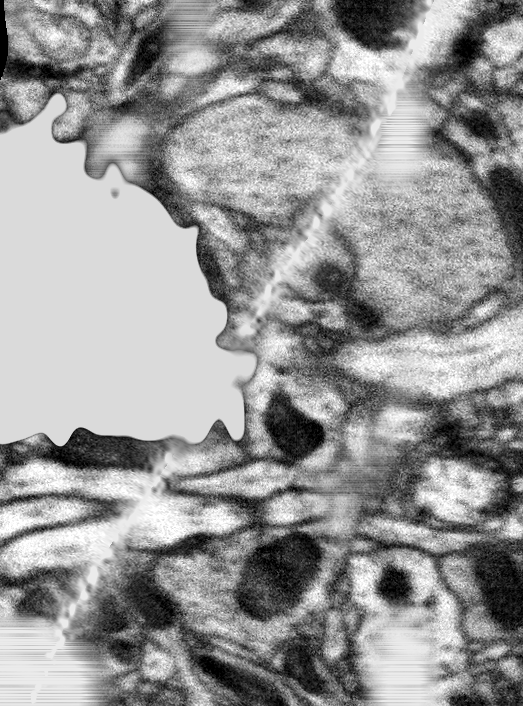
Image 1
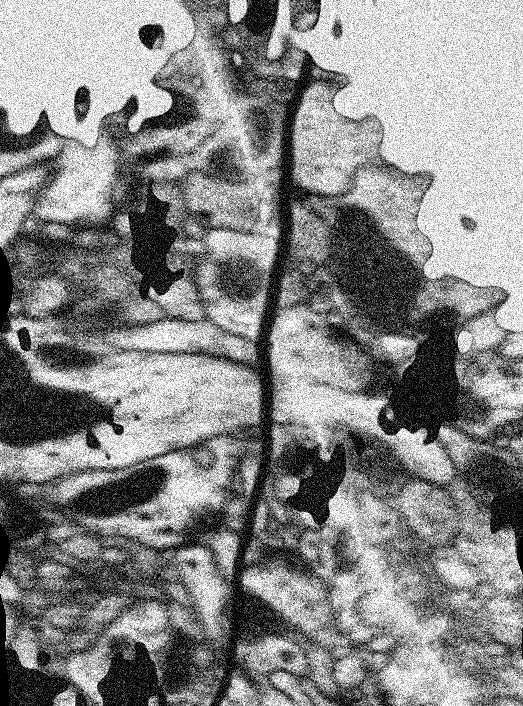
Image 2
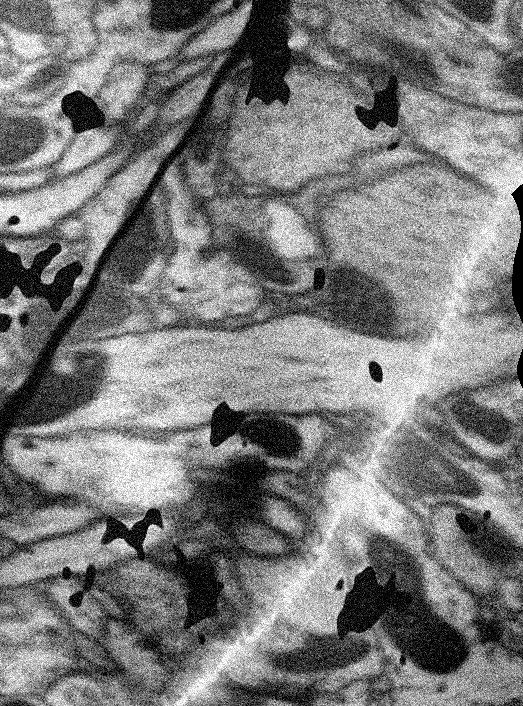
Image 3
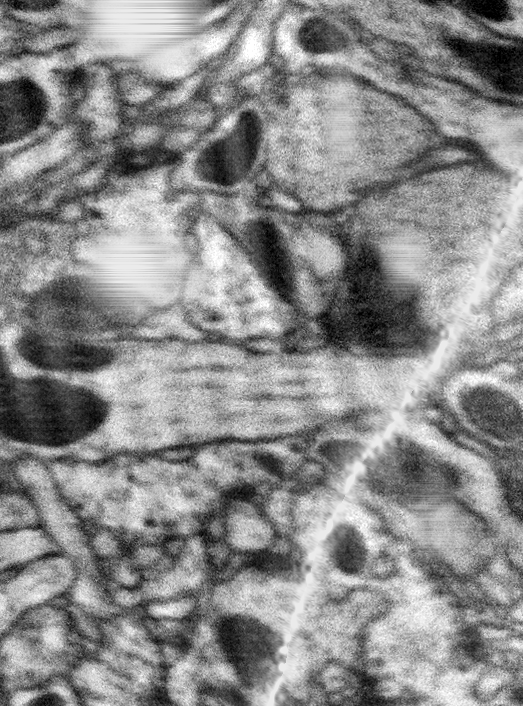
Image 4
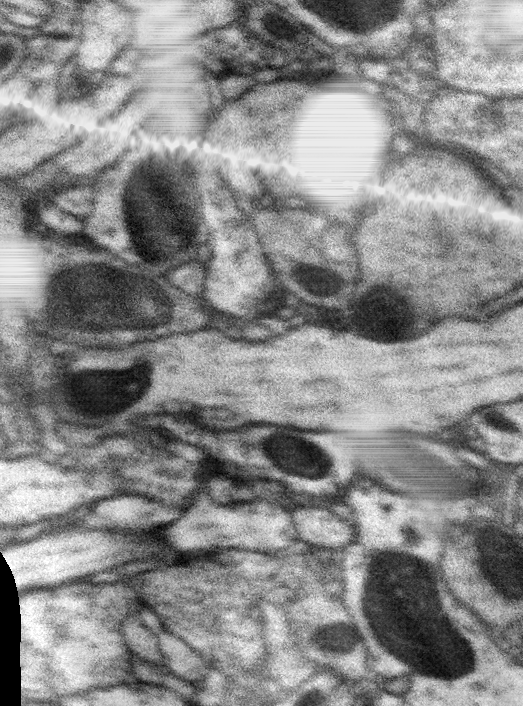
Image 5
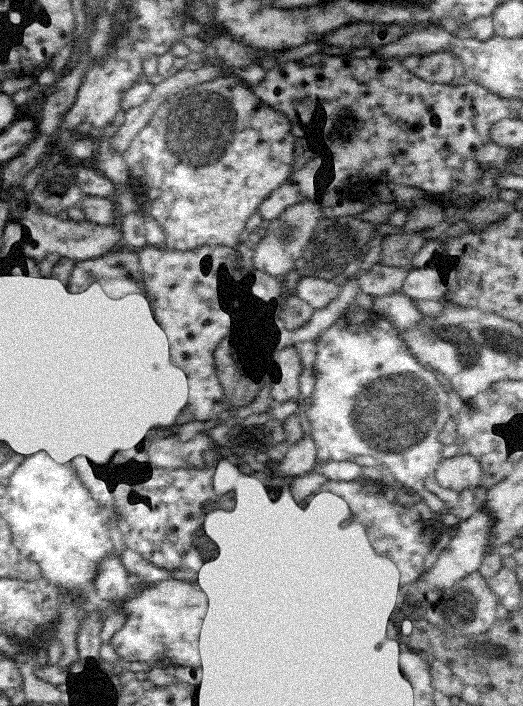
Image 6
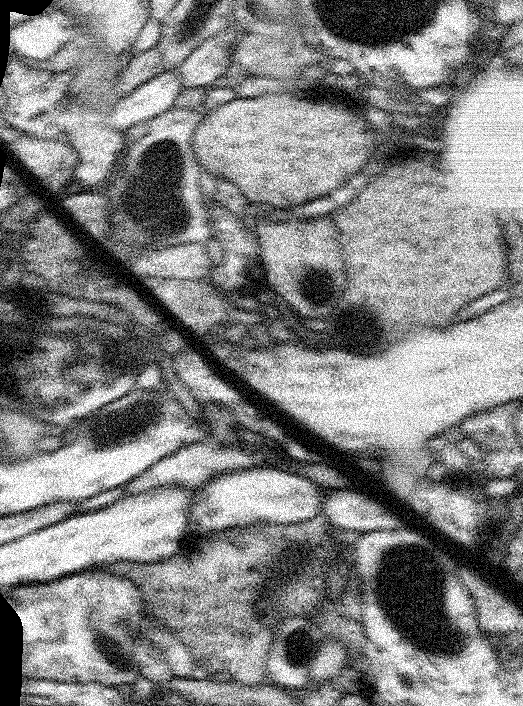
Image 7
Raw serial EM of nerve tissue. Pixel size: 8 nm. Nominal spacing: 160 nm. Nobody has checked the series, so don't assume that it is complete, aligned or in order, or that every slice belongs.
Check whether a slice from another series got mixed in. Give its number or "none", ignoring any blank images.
6

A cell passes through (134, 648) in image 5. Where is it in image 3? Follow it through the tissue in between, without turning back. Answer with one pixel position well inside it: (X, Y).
(88, 616)

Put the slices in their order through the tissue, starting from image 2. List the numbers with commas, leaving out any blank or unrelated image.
2, 4, 3, 5, 7, 1

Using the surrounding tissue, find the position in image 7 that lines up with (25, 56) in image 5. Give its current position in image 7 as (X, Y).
(34, 89)

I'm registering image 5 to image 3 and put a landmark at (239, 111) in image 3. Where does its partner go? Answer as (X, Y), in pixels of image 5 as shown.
(251, 116)

